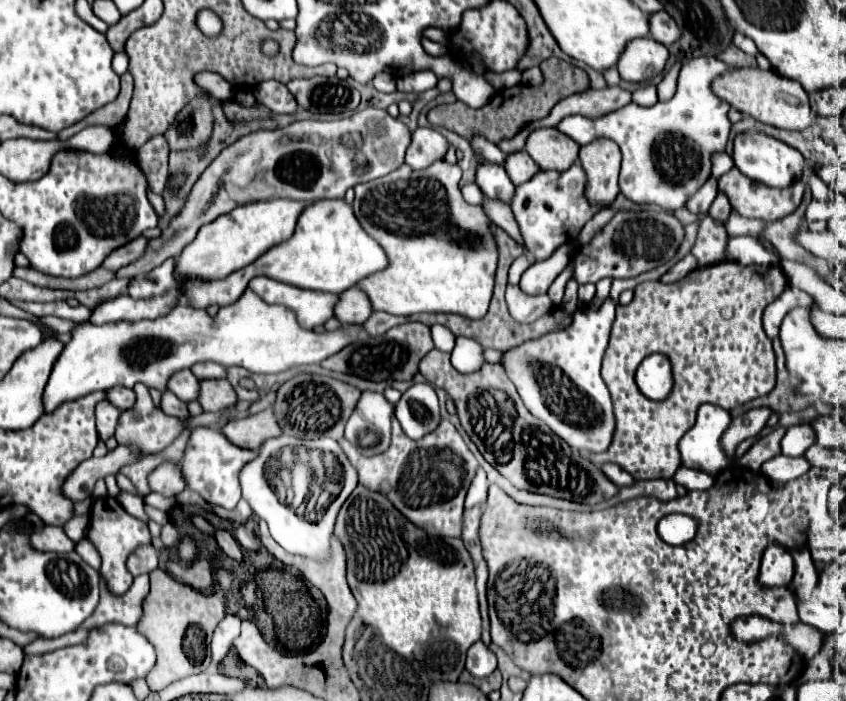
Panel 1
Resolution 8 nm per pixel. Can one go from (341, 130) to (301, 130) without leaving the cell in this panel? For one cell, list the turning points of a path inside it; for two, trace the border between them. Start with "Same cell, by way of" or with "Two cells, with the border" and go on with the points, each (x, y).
Same cell, by way of (321, 128)

